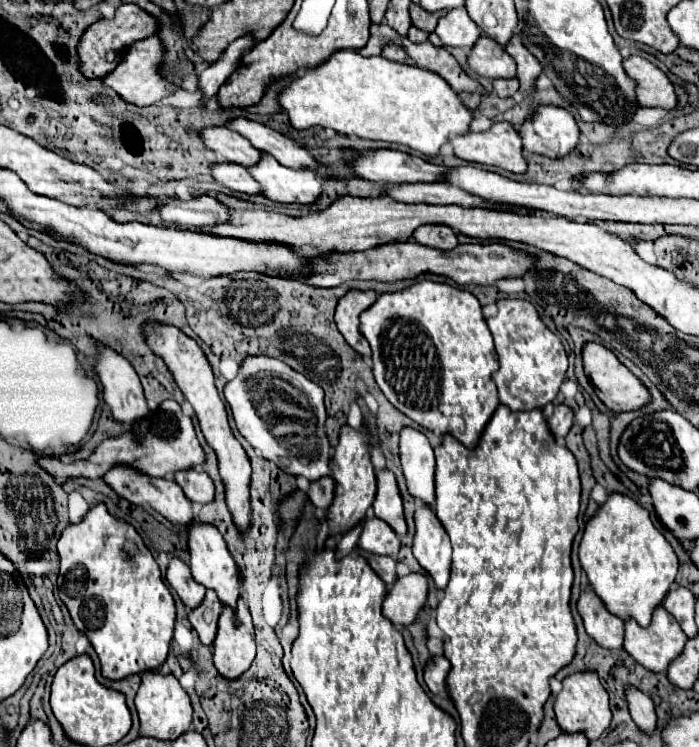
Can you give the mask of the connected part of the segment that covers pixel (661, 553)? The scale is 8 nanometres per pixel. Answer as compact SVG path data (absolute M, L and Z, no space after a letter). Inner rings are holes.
M620 493L608 495L608 501L588 521L580 543L580 563L606 609L624 621L634 619L642 627L650 625L654 607L664 601L678 573L678 557L652 525L648 511Z

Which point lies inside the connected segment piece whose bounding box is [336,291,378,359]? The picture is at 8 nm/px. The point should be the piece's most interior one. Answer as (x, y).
(349, 308)

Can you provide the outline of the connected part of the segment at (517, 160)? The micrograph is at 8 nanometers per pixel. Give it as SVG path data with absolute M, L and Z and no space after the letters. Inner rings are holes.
M494 123L488 131L466 133L450 139L454 155L480 165L494 165L510 173L524 173L522 139L510 123Z

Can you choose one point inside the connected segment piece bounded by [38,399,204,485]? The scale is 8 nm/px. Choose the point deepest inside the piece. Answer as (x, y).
(168, 444)

